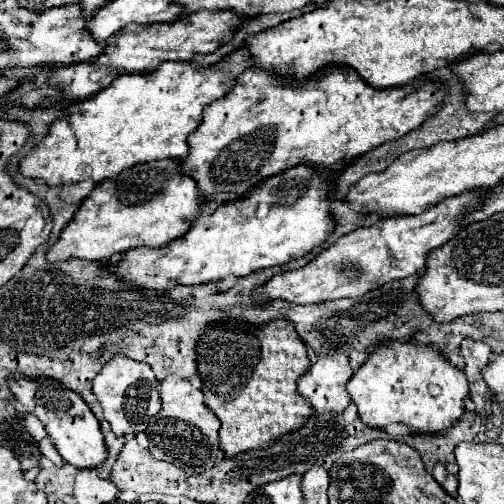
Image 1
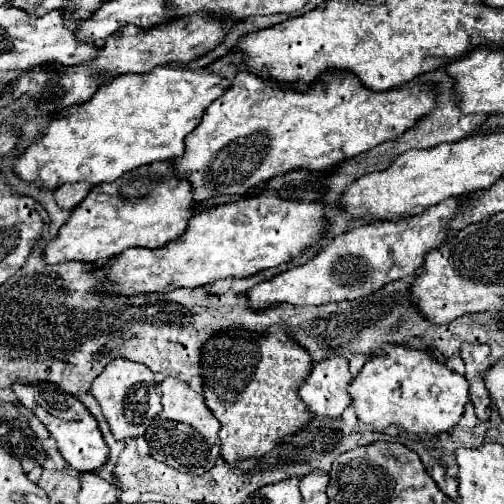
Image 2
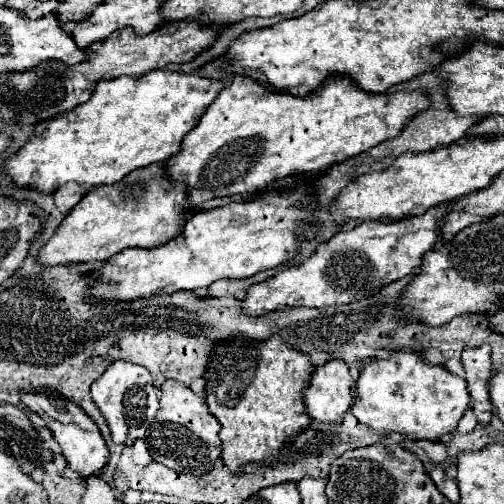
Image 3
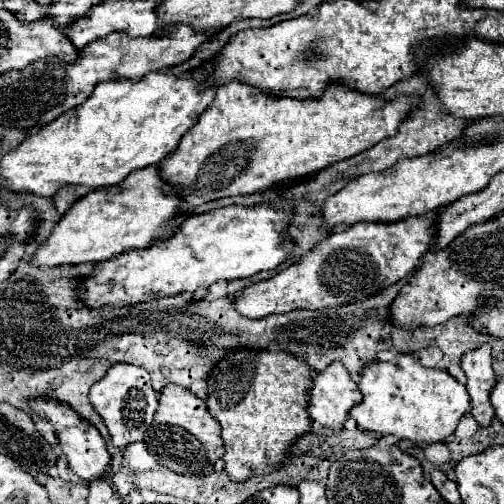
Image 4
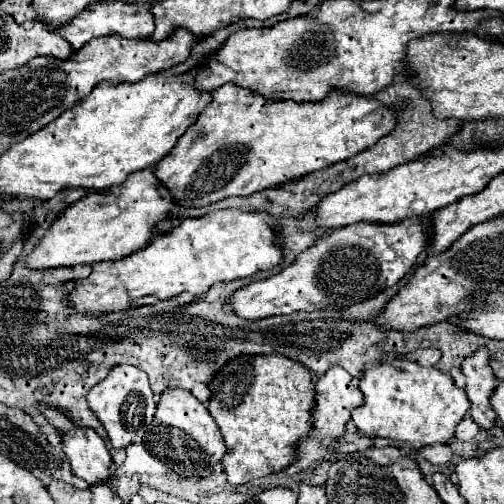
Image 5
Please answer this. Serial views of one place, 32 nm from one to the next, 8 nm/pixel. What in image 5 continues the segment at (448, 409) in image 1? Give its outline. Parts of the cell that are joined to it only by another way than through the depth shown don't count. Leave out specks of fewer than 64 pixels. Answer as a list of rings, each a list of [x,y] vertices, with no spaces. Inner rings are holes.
[[[404,358],[366,370],[360,378],[360,390],[364,394],[364,406],[352,410],[356,428],[366,436],[404,442],[414,450],[428,444],[448,444],[458,422],[470,408],[466,392],[448,374]]]

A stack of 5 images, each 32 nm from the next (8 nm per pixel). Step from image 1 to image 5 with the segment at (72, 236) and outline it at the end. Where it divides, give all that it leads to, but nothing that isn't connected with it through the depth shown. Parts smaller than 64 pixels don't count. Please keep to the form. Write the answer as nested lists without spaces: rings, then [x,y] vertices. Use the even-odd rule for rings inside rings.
[[[146,168],[144,172],[134,172],[124,184],[110,188],[106,194],[88,194],[68,206],[56,218],[56,222],[50,224],[46,236],[38,242],[38,246],[28,254],[26,268],[72,268],[78,264],[94,264],[130,256],[132,252],[148,244],[152,234],[156,234],[156,224],[168,218],[168,212],[172,208],[172,196],[168,196],[168,190],[160,186],[160,182],[156,182],[156,176],[150,168]]]

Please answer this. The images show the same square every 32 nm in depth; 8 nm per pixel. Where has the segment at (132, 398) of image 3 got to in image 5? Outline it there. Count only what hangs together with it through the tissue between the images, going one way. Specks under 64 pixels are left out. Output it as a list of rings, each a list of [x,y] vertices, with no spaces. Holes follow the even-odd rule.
[[[116,366],[100,384],[96,384],[88,392],[86,402],[88,402],[88,408],[96,414],[106,428],[112,448],[116,448],[116,450],[142,442],[142,436],[156,412],[154,394],[150,390],[148,376],[146,376],[146,372],[140,372],[136,366]]]

